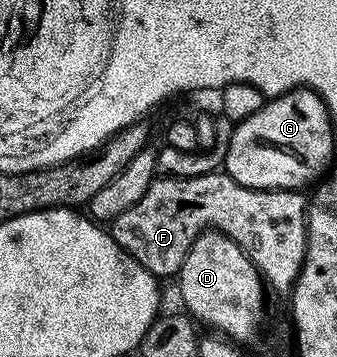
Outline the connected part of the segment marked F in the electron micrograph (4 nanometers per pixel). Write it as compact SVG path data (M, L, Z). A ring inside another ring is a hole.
M222 170L183 180L155 178L152 186L148 186L148 194L144 194L144 198L140 198L140 202L136 202L136 206L121 212L109 225L108 231L132 259L140 262L140 266L144 266L153 276L159 278L173 277L180 271L190 245L201 232L210 229L223 232L225 236L232 238L246 251L250 261L258 267L263 279L269 285L271 283L276 289L286 292L293 287L297 280L303 258L306 257L307 203L307 197L301 191L245 188L242 184L237 184Z

